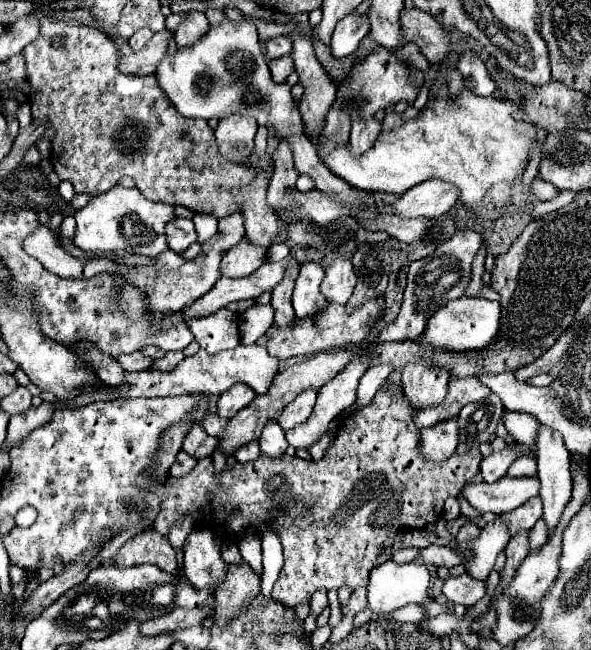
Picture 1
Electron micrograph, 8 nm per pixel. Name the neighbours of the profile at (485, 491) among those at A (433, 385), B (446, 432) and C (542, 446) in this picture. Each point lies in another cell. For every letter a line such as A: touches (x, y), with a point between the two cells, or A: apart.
A: apart
B: apart
C: touches (539, 485)

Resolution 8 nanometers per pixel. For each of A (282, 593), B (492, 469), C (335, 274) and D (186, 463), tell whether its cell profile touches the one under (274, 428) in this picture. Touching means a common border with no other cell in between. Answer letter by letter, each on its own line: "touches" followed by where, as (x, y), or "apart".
A: touches (271, 457)
B: apart
C: apart
D: apart

